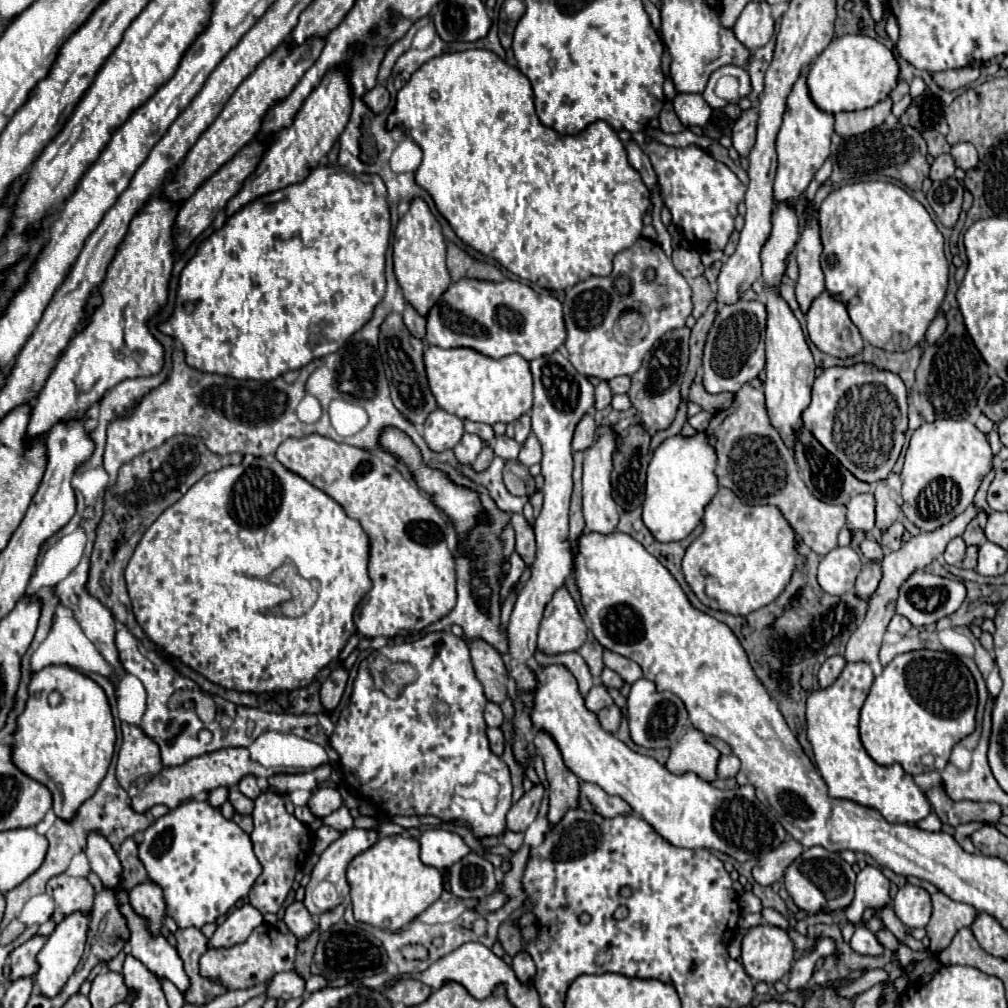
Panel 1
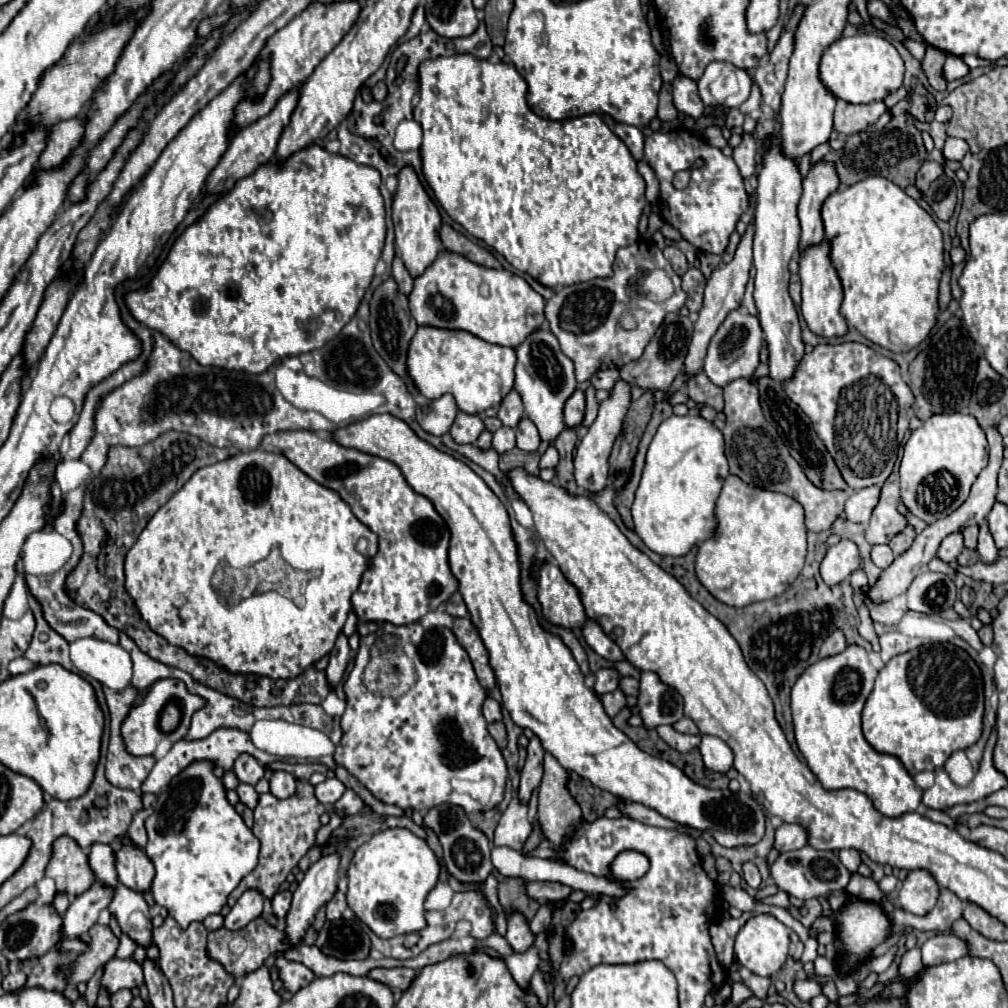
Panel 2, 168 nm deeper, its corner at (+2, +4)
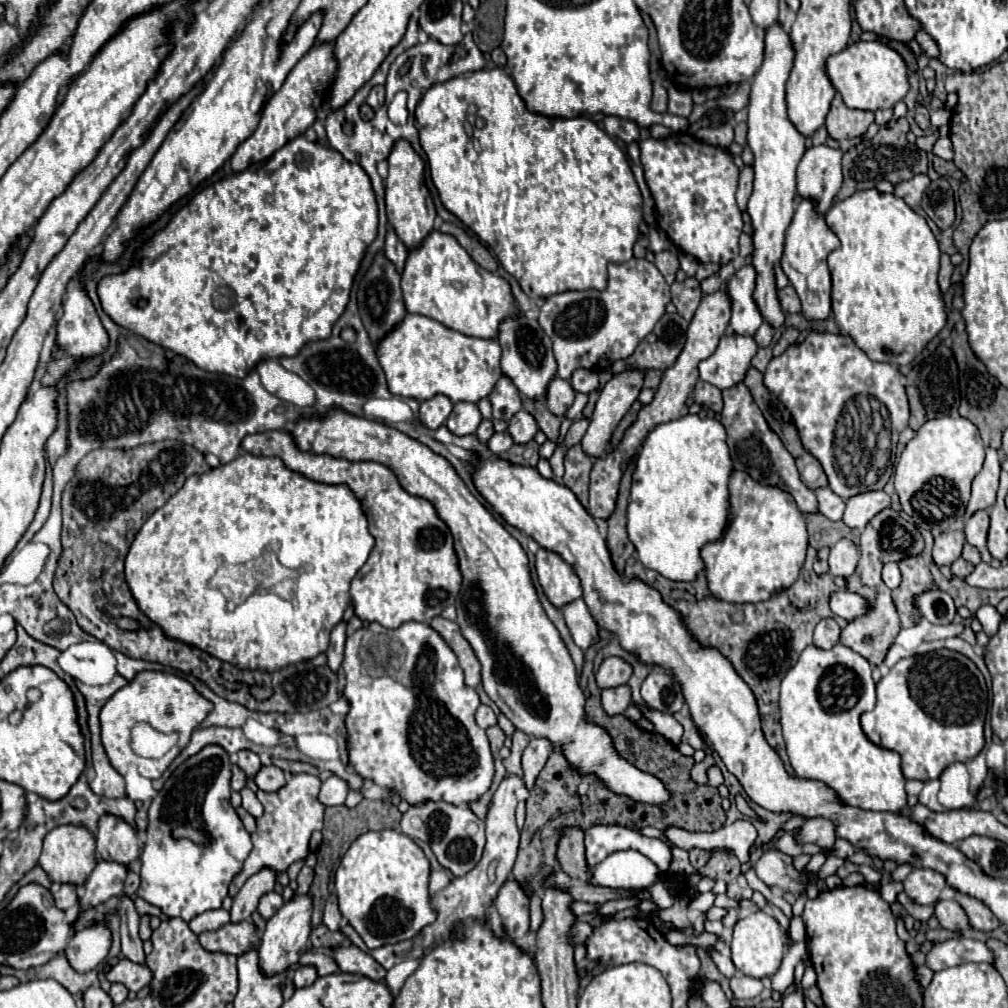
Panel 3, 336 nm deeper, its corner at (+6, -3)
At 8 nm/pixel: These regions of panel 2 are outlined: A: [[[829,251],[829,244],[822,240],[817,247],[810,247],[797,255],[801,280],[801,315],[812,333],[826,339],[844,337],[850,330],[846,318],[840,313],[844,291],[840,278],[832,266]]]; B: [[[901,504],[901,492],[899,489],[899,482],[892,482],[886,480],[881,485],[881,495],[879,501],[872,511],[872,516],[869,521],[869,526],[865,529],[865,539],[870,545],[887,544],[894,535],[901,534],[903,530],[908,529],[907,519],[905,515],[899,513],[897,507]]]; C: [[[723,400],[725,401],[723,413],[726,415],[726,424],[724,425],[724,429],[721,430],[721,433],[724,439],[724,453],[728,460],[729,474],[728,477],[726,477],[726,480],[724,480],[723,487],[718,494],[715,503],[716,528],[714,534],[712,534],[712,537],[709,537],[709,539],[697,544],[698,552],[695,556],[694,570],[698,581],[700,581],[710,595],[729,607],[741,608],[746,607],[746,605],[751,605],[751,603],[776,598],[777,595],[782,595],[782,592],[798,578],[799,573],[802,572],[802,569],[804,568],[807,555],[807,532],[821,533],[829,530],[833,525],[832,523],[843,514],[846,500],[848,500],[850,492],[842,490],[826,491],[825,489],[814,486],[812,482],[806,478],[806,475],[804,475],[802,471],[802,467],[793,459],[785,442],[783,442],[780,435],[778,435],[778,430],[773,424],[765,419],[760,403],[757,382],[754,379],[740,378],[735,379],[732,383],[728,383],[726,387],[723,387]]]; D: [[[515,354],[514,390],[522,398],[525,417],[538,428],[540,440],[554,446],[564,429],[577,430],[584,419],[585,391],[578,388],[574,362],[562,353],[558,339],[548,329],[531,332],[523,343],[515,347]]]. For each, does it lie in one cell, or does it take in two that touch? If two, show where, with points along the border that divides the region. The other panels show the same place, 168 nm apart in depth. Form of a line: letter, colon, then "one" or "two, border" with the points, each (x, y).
A: one
B: one
C: two, border (729, 474), (738, 476), (750, 486), (782, 492), (793, 498), (804, 511), (807, 531)
D: two, border (578, 388), (565, 401), (563, 407), (563, 423), (567, 428)

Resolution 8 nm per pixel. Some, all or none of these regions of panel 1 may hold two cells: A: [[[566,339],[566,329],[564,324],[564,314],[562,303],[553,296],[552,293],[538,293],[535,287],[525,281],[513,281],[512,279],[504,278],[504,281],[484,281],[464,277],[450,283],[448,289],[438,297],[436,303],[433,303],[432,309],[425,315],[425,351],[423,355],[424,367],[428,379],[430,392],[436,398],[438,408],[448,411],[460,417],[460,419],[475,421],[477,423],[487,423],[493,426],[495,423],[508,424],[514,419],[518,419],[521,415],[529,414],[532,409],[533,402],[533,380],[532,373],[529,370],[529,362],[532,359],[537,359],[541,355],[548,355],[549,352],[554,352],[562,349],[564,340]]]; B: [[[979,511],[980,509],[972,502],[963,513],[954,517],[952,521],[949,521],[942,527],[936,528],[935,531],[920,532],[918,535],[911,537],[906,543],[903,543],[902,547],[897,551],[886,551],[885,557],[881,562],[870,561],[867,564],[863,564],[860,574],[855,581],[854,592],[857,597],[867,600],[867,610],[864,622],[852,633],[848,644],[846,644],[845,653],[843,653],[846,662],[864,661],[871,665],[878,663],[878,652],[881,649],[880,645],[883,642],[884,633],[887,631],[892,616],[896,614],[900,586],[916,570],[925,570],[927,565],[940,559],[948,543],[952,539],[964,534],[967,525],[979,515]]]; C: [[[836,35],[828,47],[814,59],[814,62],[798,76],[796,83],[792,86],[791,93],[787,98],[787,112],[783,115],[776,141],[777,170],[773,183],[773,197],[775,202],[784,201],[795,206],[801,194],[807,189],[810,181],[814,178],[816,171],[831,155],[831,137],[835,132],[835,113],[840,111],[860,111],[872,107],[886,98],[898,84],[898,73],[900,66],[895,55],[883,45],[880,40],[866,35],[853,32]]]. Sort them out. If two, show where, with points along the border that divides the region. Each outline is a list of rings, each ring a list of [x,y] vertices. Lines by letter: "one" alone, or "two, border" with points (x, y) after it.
A: two, border (426, 345), (436, 344), (444, 348), (469, 346), (493, 358), (517, 353), (528, 362)
B: two, border (881, 562), (879, 580), (875, 589), (867, 597), (867, 600)
C: two, border (807, 68), (806, 83), (811, 100), (818, 107), (834, 114)

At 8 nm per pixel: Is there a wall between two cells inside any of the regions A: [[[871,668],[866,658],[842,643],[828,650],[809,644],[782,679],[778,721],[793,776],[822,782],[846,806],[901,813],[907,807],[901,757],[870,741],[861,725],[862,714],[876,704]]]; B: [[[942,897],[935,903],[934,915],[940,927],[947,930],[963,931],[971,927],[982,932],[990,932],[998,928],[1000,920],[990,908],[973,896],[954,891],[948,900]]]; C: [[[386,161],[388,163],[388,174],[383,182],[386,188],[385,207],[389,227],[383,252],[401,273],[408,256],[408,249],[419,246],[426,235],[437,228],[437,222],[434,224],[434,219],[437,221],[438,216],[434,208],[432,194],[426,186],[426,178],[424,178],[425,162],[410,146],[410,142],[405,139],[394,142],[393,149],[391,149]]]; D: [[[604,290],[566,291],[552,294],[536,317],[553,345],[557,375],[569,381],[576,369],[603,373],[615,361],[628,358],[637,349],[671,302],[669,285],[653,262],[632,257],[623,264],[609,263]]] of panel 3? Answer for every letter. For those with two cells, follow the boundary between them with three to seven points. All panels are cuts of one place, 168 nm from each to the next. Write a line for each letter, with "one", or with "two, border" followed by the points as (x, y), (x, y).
A: one
B: two, border (950, 897), (965, 911), (971, 926)
C: two, border (389, 227), (394, 230), (407, 249)
D: one

